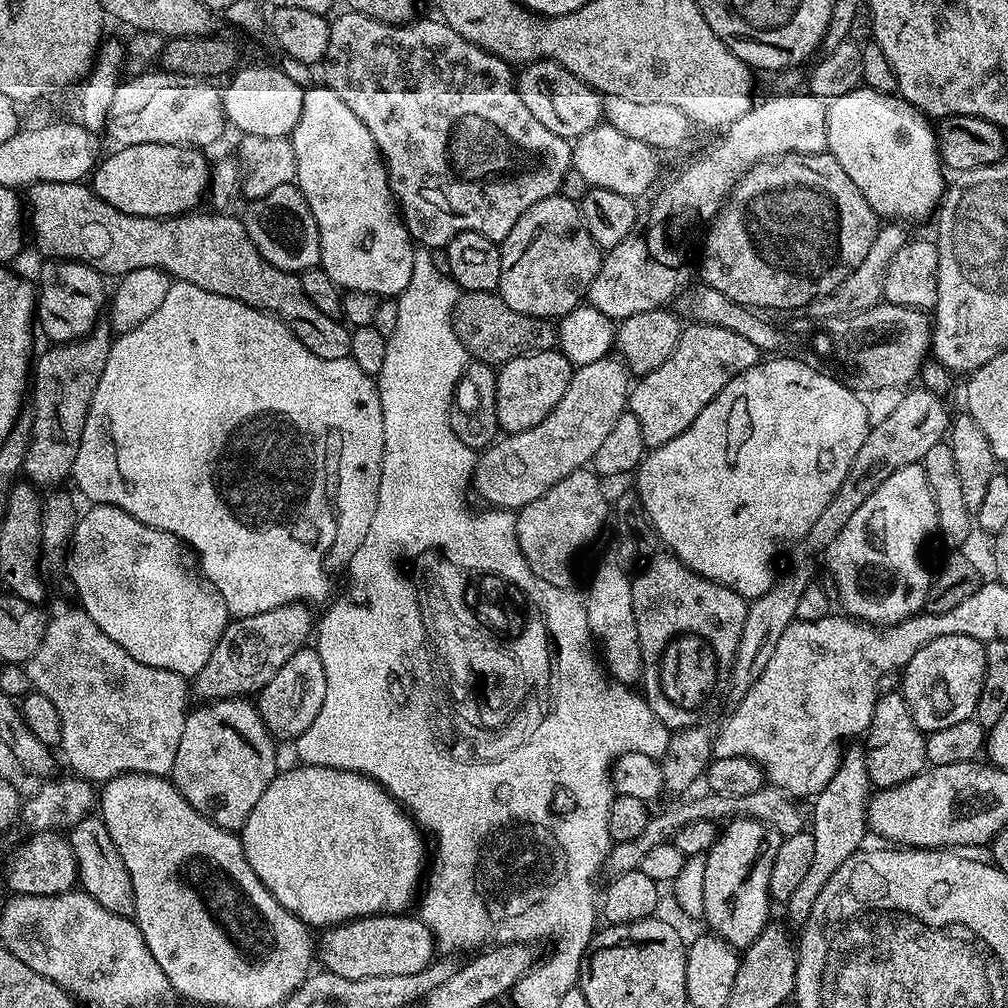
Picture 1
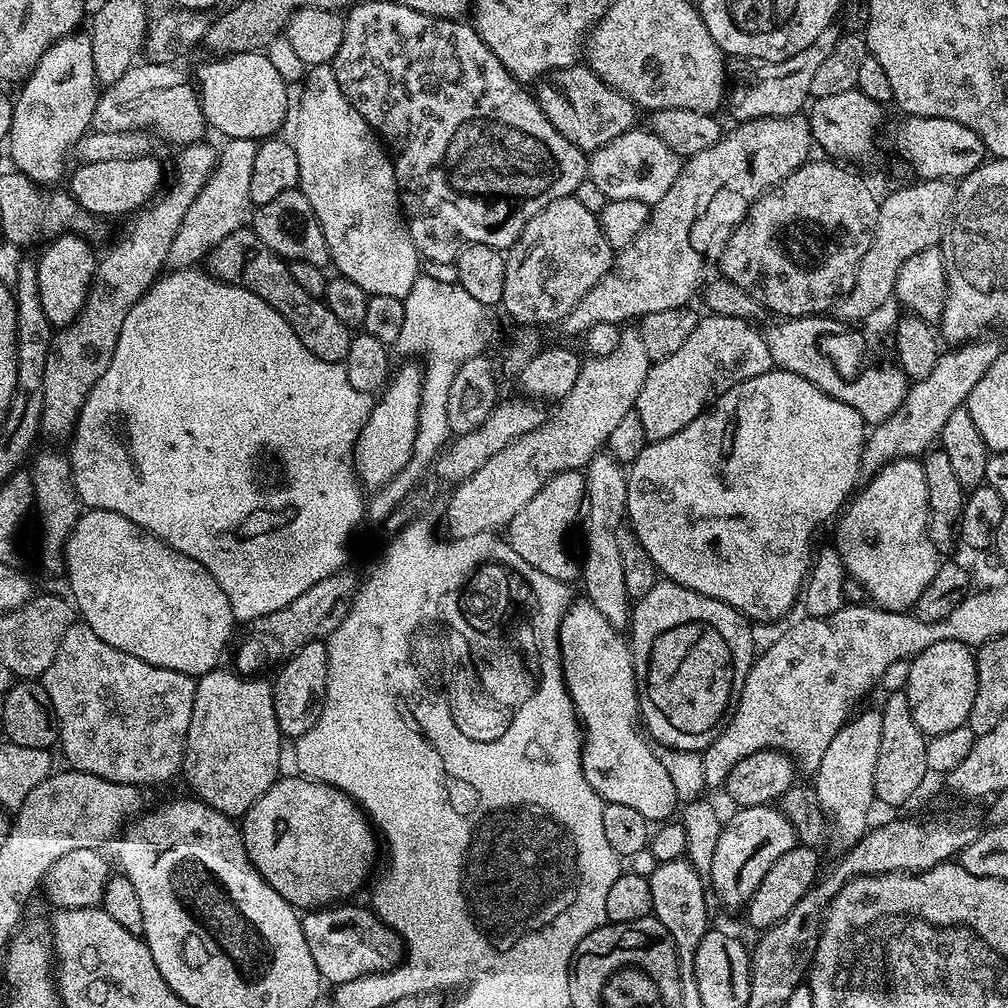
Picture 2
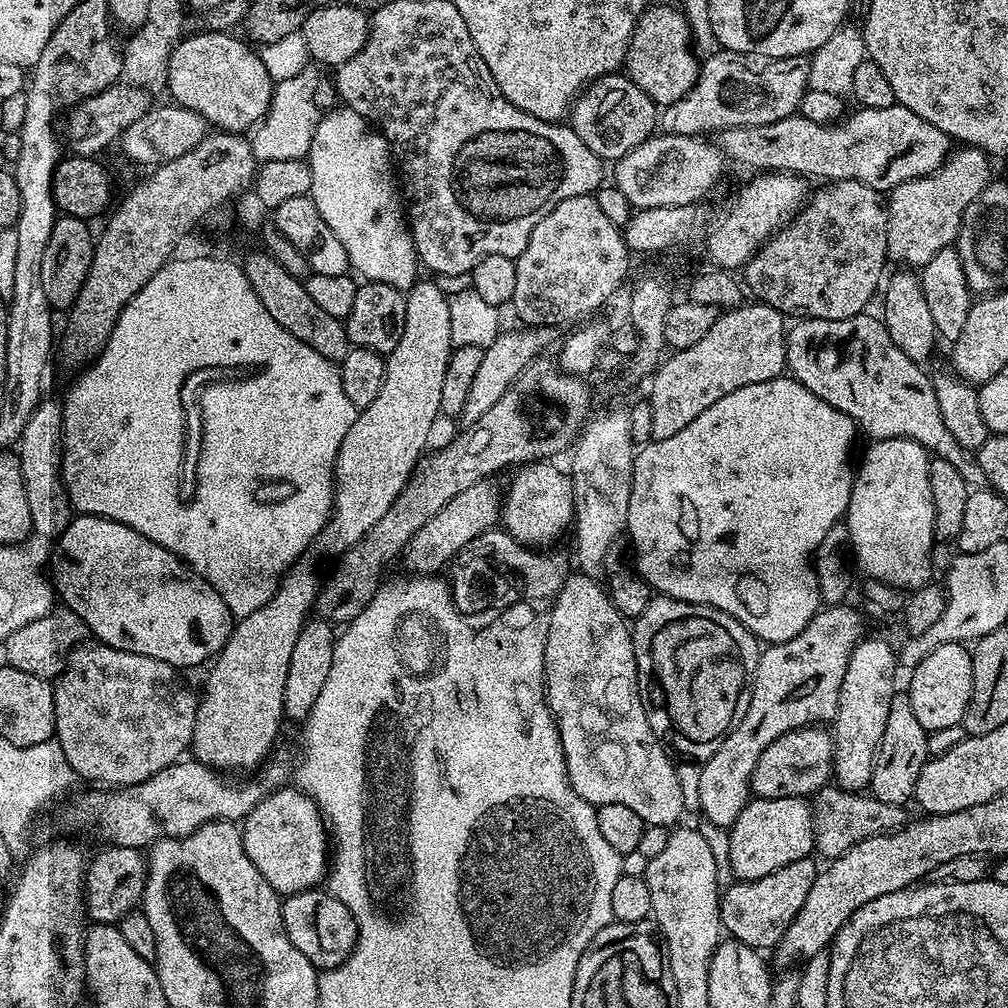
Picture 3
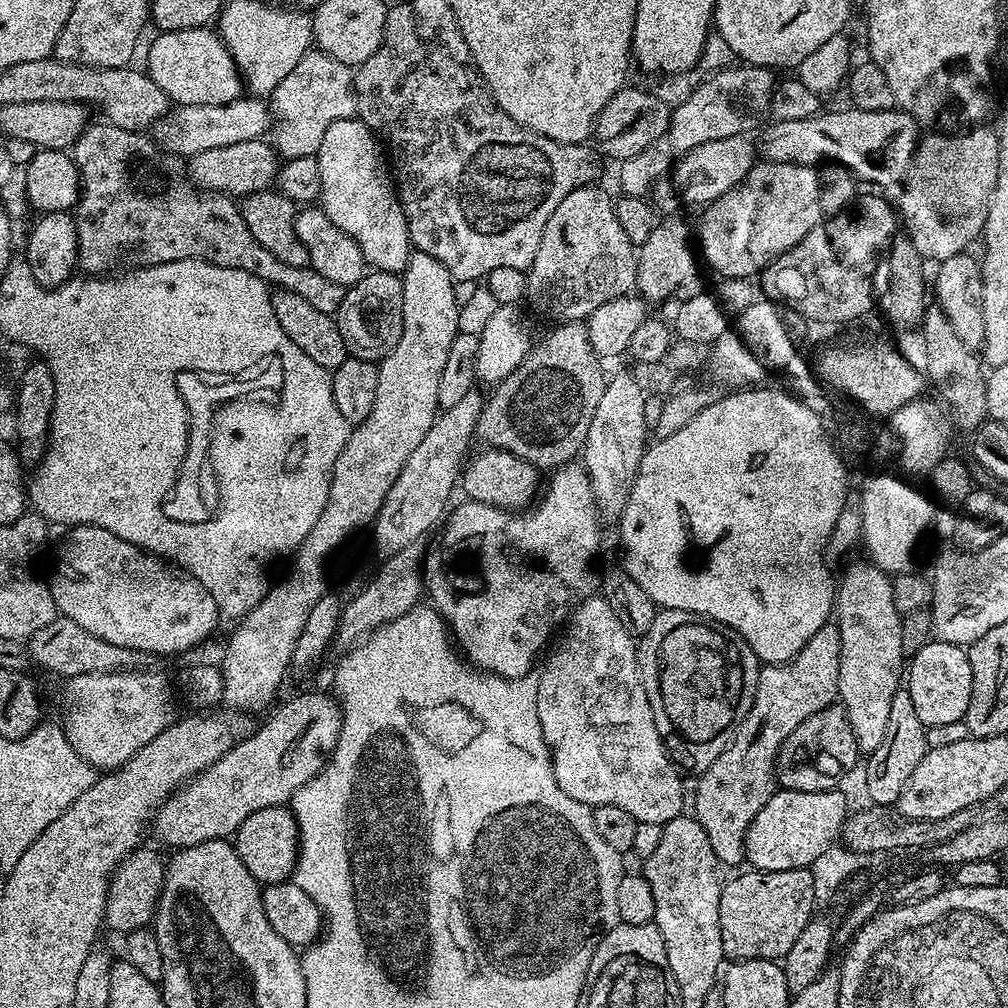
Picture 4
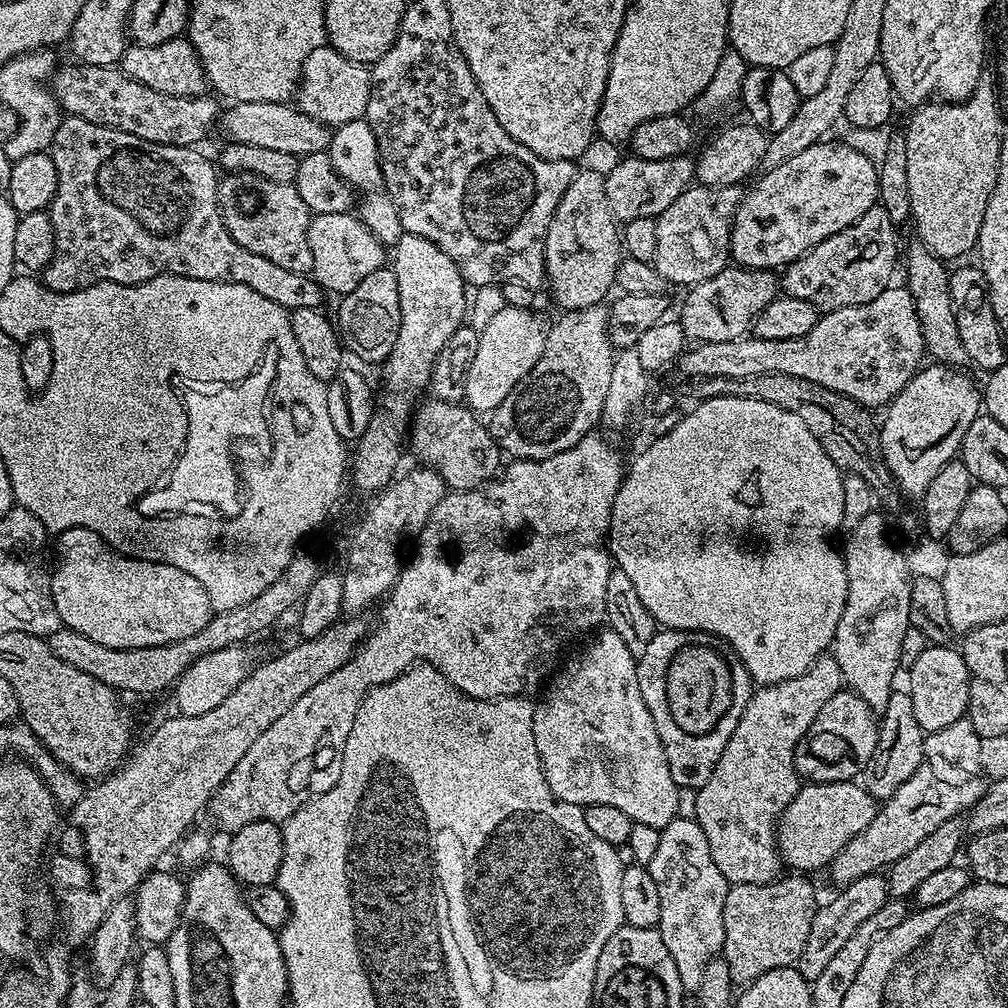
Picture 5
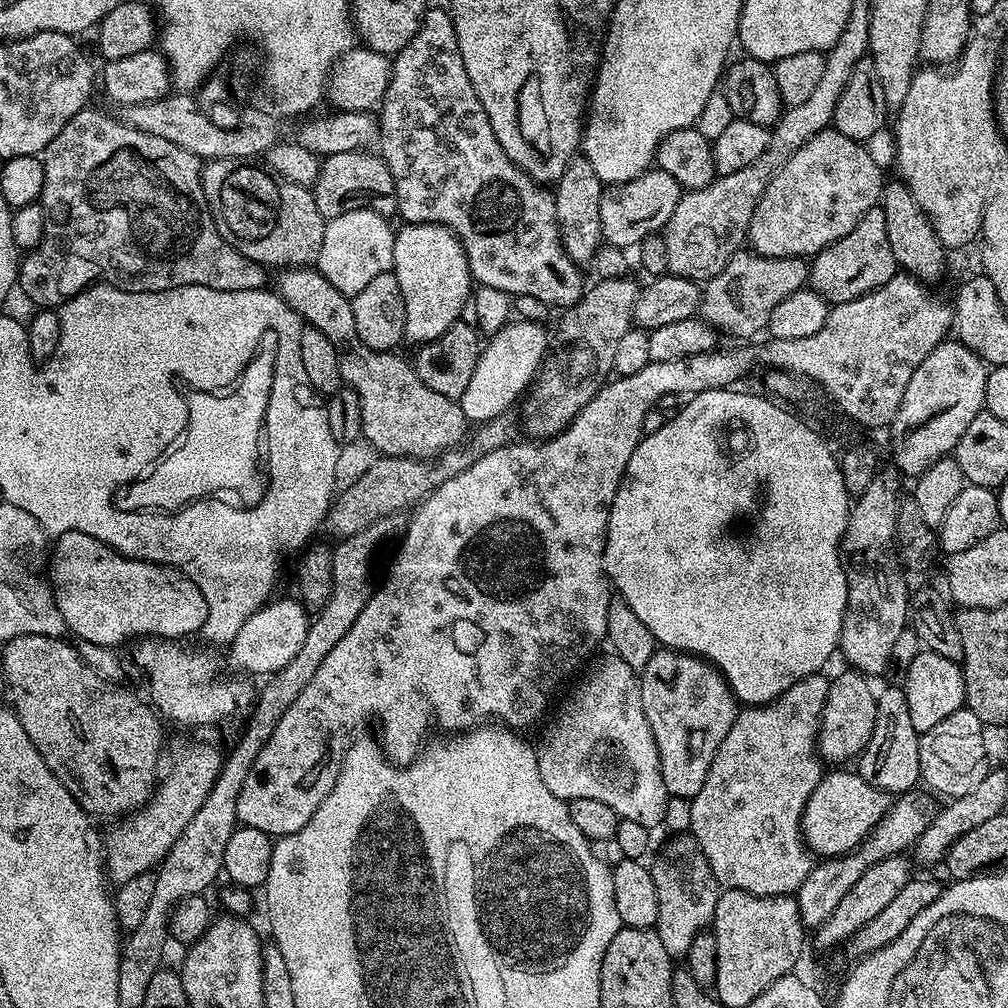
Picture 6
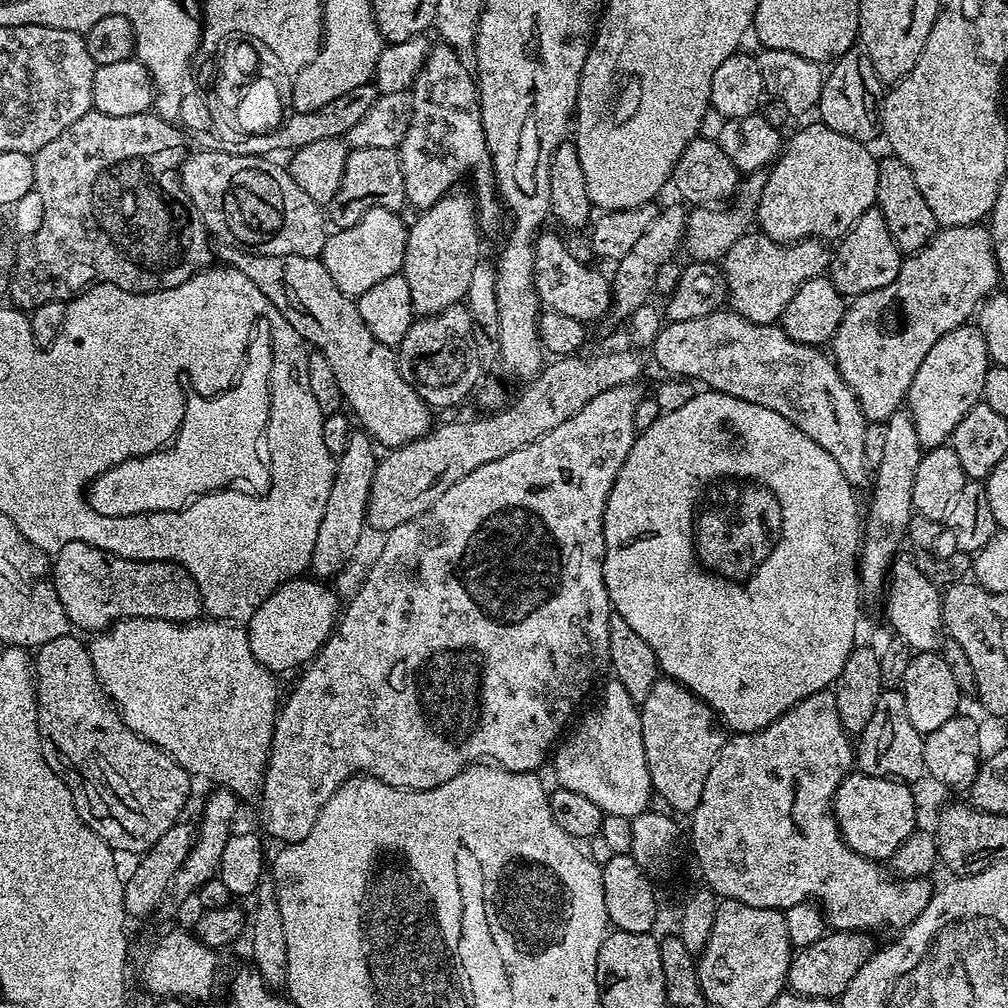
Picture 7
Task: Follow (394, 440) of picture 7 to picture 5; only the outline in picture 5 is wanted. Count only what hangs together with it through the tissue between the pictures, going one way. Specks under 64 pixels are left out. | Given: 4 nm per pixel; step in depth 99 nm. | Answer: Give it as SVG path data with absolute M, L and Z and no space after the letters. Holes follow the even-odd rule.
M426 400L415 409L410 425L410 452L420 459L417 461L433 468L454 492L465 492L493 479L501 471L502 453L487 423L463 403Z

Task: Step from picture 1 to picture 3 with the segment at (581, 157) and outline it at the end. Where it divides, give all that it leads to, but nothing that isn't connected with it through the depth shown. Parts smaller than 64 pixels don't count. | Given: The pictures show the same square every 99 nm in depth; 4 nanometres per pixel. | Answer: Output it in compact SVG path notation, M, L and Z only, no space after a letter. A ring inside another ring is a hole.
M653 134L646 142L642 142L630 154L615 161L616 188L629 200L633 209L642 208L677 208L703 201L703 196L716 184L716 179L724 172L726 157L715 143L694 136L670 136Z

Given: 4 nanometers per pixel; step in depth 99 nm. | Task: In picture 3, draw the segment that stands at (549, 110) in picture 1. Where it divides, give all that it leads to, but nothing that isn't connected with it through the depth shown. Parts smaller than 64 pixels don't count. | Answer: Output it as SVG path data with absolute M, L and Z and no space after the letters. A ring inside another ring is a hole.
M613 74L601 76L599 80L593 80L579 96L570 109L570 126L594 154L598 154L605 162L615 162L630 154L642 142L646 142L649 136L653 135L658 128L658 105L638 87L627 75Z

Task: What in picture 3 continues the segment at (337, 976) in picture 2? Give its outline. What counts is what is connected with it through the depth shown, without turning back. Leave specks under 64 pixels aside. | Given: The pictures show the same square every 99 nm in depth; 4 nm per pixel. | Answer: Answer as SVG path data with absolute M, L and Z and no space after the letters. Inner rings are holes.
M326 890L296 892L293 896L283 897L280 909L286 938L290 938L294 946L298 946L301 954L306 954L308 961L317 970L336 968L346 962L356 945L356 923L350 910L346 910L346 906L338 902L338 898L334 898Z

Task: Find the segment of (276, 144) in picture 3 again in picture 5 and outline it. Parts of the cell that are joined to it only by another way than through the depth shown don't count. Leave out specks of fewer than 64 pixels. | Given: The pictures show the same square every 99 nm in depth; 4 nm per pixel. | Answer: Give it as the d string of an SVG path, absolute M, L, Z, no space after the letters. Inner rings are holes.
M325 44L312 51L310 58L306 58L302 66L298 85L298 106L306 114L317 118L328 127L335 128L365 117L370 88L371 71L365 65L355 63L338 54L331 45Z

